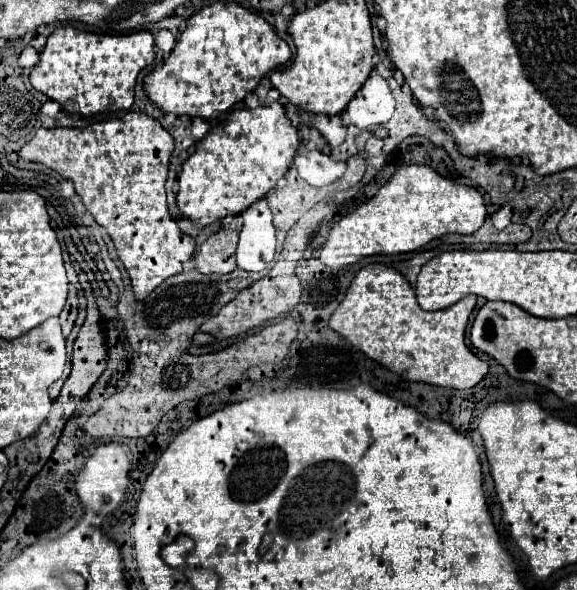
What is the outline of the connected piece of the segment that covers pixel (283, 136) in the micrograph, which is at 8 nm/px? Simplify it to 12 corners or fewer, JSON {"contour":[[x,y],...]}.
{"contour":[[280,102],[216,124],[178,174],[202,226],[264,198],[298,130]]}

